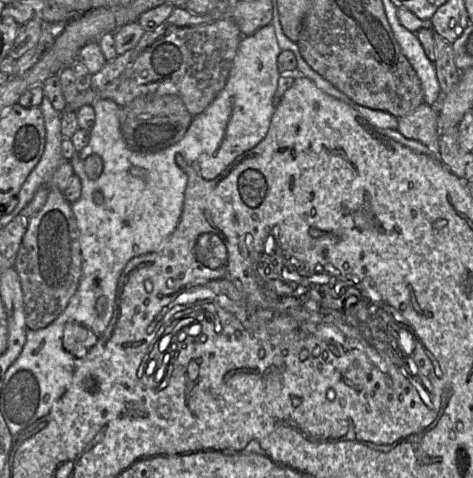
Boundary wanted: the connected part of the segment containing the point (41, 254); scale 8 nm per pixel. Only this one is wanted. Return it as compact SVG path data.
M52 182L44 206L29 221L14 268L23 292L27 328L45 328L65 310L82 275L79 230L71 203Z

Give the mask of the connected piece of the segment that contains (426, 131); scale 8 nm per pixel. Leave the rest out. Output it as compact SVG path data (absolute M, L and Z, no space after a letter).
M423 102L411 113L397 118L397 130L406 138L417 140L429 147L435 147L438 136L438 113Z

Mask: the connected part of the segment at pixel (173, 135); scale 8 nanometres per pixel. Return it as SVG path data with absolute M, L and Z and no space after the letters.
M145 95L121 107L120 130L126 146L140 154L152 154L178 143L186 134L193 116L176 95Z

